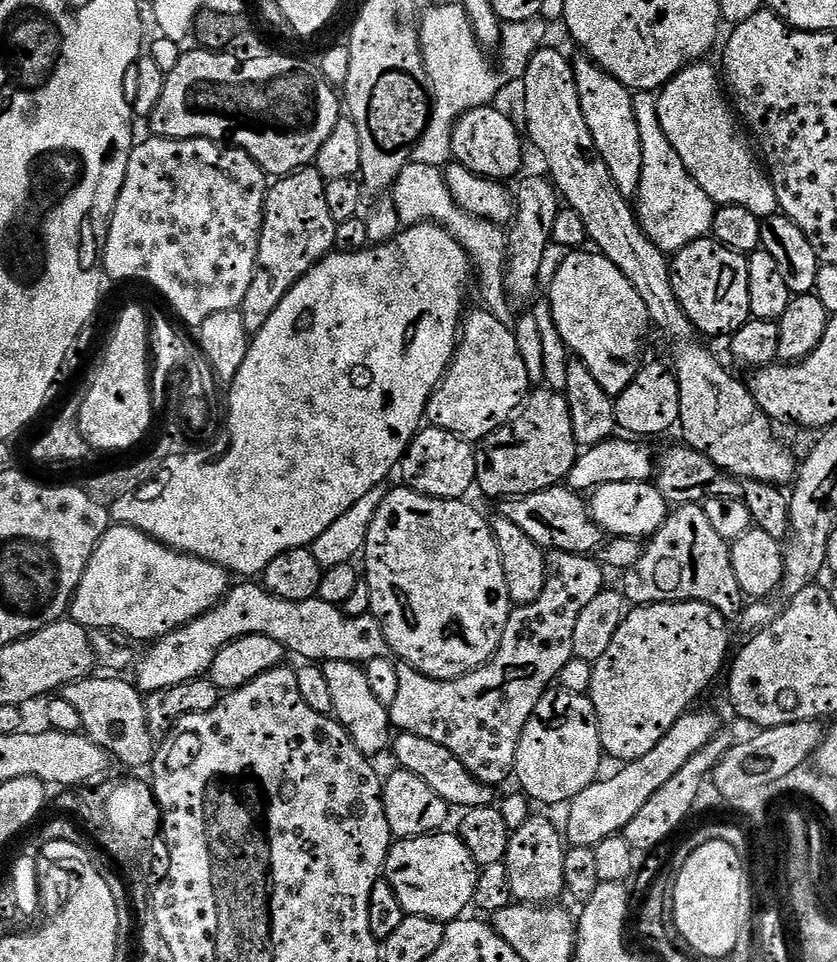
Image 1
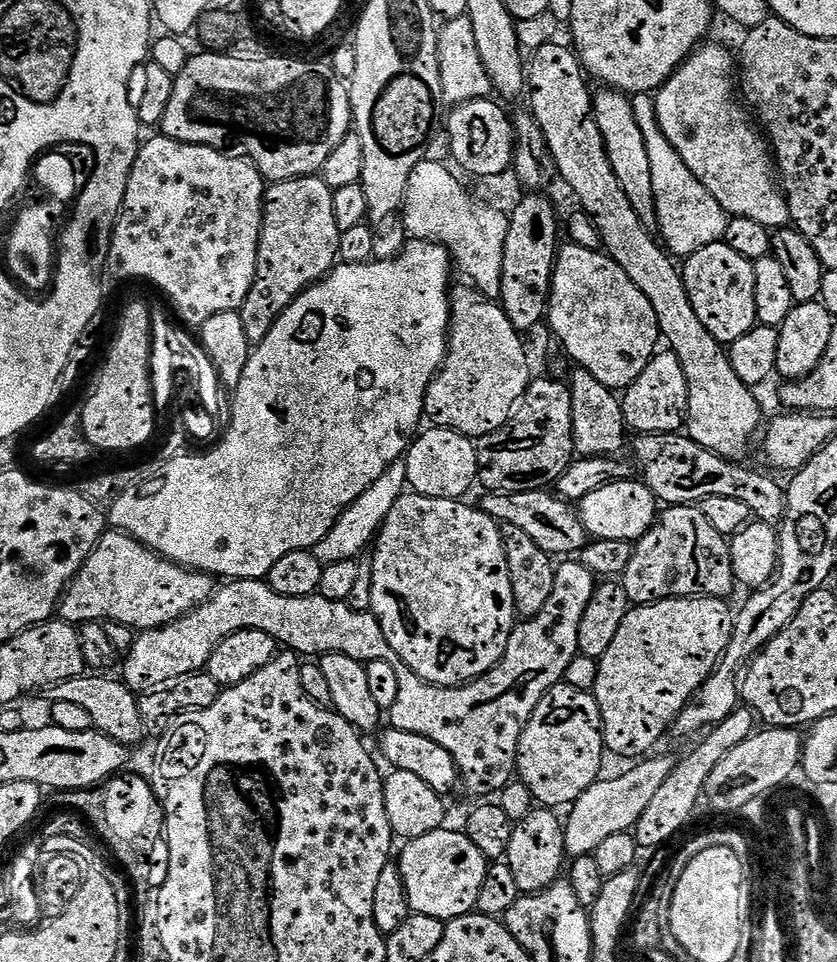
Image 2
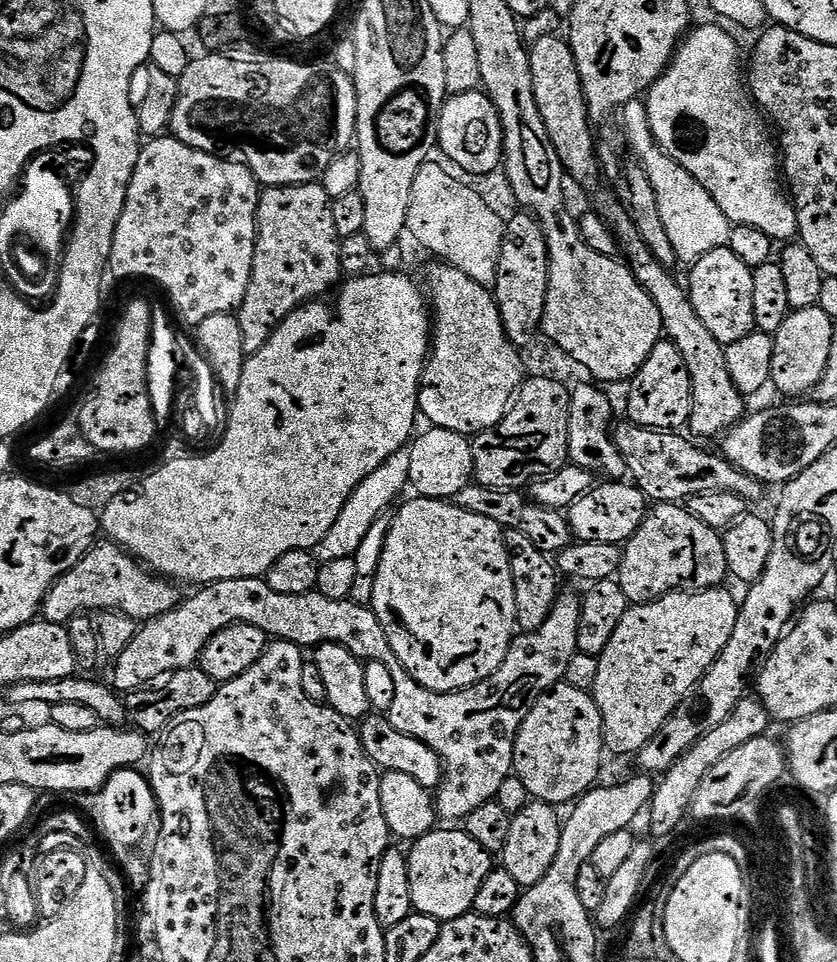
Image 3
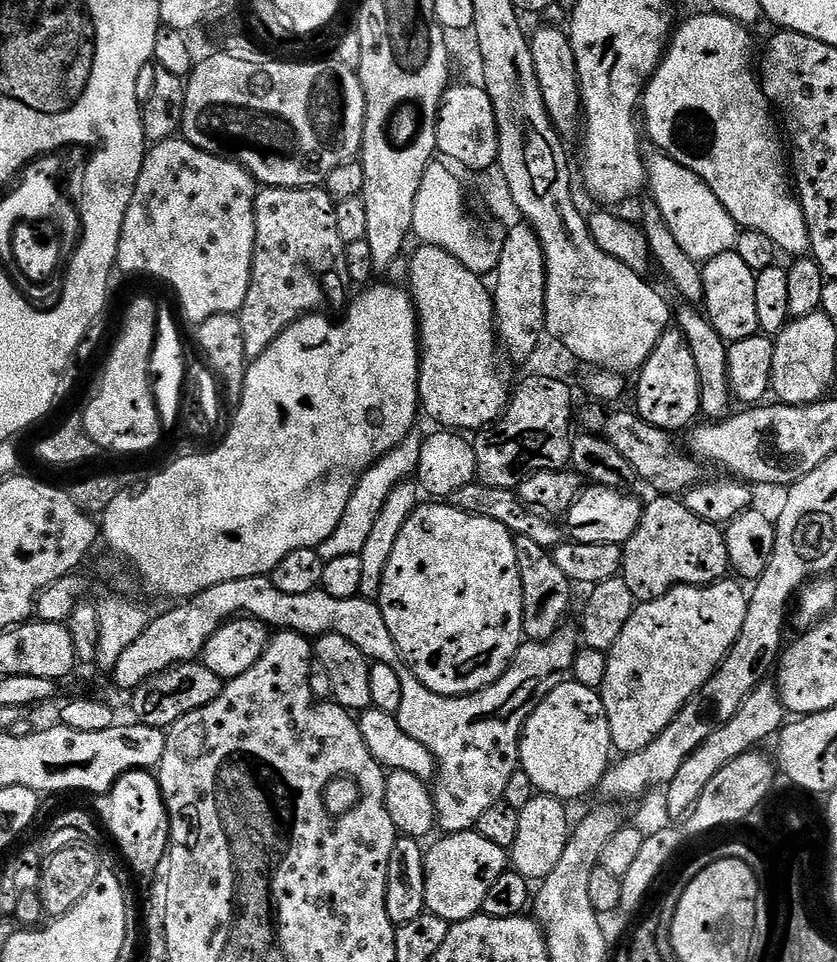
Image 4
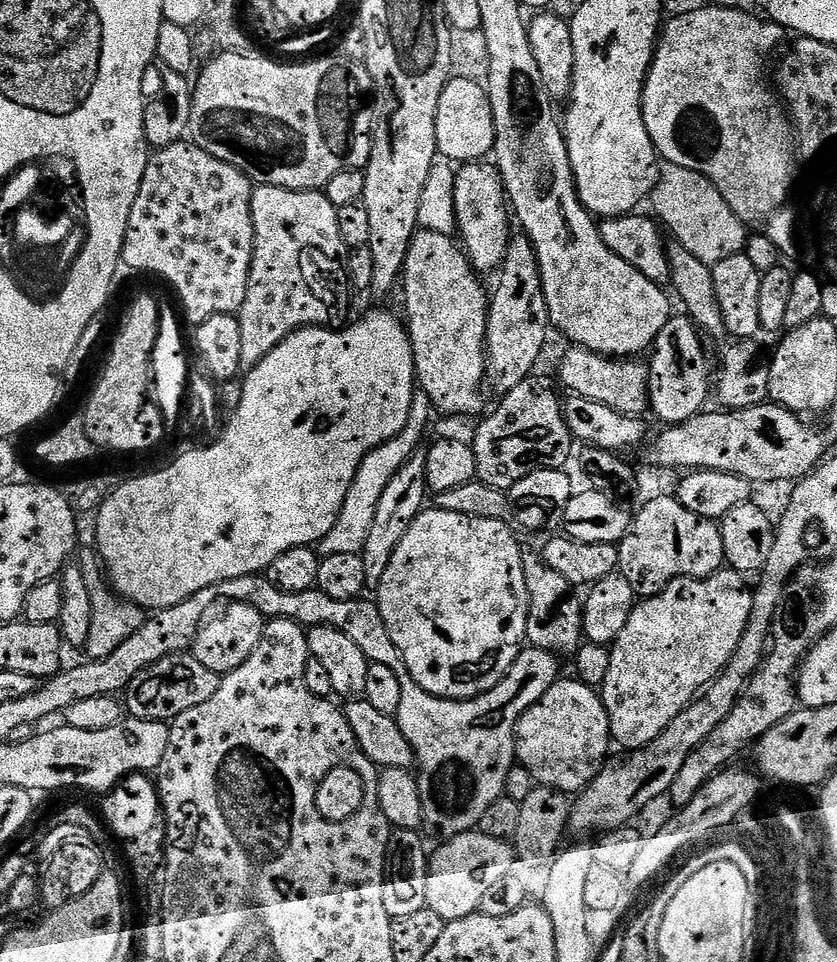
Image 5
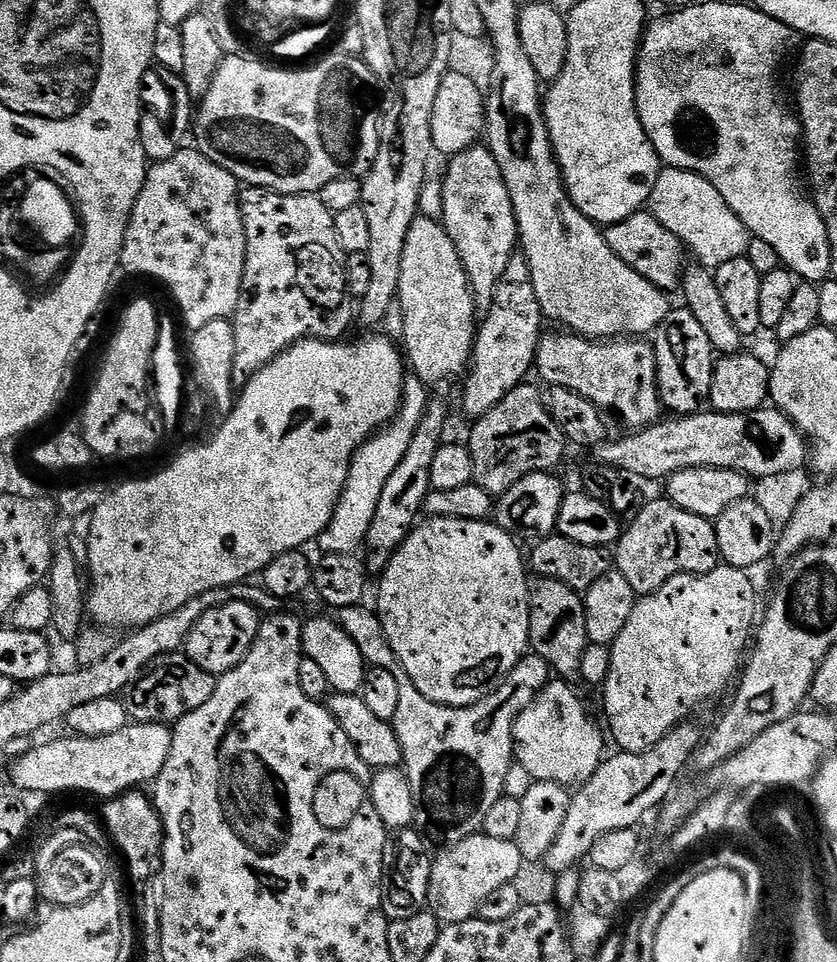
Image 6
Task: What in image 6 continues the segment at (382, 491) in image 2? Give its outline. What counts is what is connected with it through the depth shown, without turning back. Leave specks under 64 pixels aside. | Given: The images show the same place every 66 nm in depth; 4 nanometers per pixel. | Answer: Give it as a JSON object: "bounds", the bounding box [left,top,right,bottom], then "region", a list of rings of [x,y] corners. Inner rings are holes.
{"bounds":[318,374,430,554],"region":[[[414,374],[409,375],[404,382],[404,397],[400,403],[400,409],[396,411],[392,423],[381,428],[376,435],[370,437],[360,449],[352,456],[352,465],[348,471],[348,477],[344,483],[344,489],[340,495],[340,501],[332,515],[332,521],[328,523],[328,529],[318,537],[320,552],[331,554],[333,552],[347,552],[349,554],[357,551],[365,543],[367,531],[374,521],[375,510],[378,508],[382,490],[406,455],[410,442],[414,439],[415,431],[422,422],[424,411],[430,399],[429,385]]]}

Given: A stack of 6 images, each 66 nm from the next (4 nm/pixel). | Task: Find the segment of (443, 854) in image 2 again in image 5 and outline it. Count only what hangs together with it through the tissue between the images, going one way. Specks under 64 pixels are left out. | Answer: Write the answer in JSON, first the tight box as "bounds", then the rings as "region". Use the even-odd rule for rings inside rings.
{"bounds":[422,830,514,922],"region":[[[466,830],[444,842],[432,857],[427,857],[428,873],[422,879],[422,893],[426,907],[447,922],[475,913],[482,894],[508,876],[506,874],[512,868],[514,852],[505,841],[490,838],[479,830]]]}

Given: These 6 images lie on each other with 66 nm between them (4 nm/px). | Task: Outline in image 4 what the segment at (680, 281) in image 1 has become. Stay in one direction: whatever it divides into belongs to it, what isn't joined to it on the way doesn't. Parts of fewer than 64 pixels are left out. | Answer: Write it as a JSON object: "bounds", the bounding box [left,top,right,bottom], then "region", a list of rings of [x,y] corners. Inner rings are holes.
{"bounds":[702,250,760,342],"region":[[[733,250],[726,254],[718,254],[718,258],[713,260],[703,261],[702,271],[702,308],[706,313],[706,319],[712,323],[713,330],[726,342],[757,335],[760,332],[760,323],[756,301],[756,273],[750,270],[750,266],[746,266],[746,262],[742,262],[742,258],[738,258],[738,254]]]}

